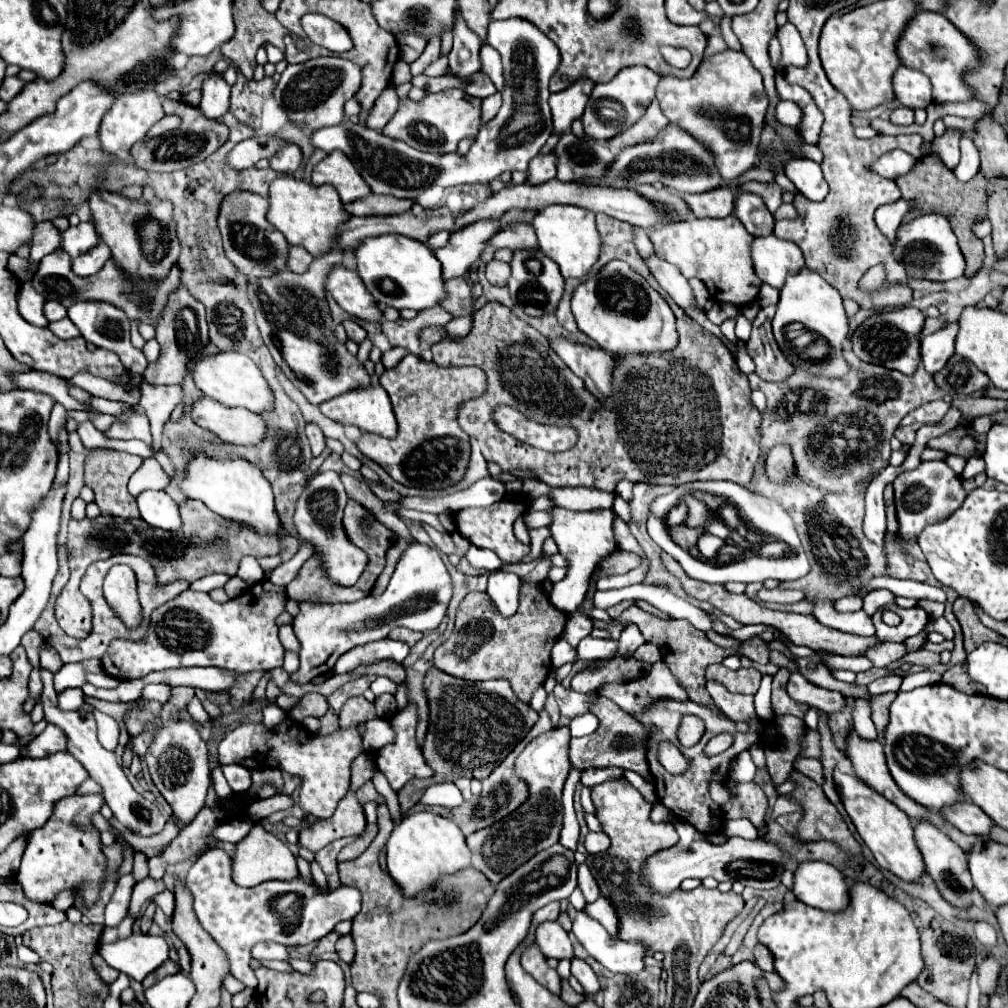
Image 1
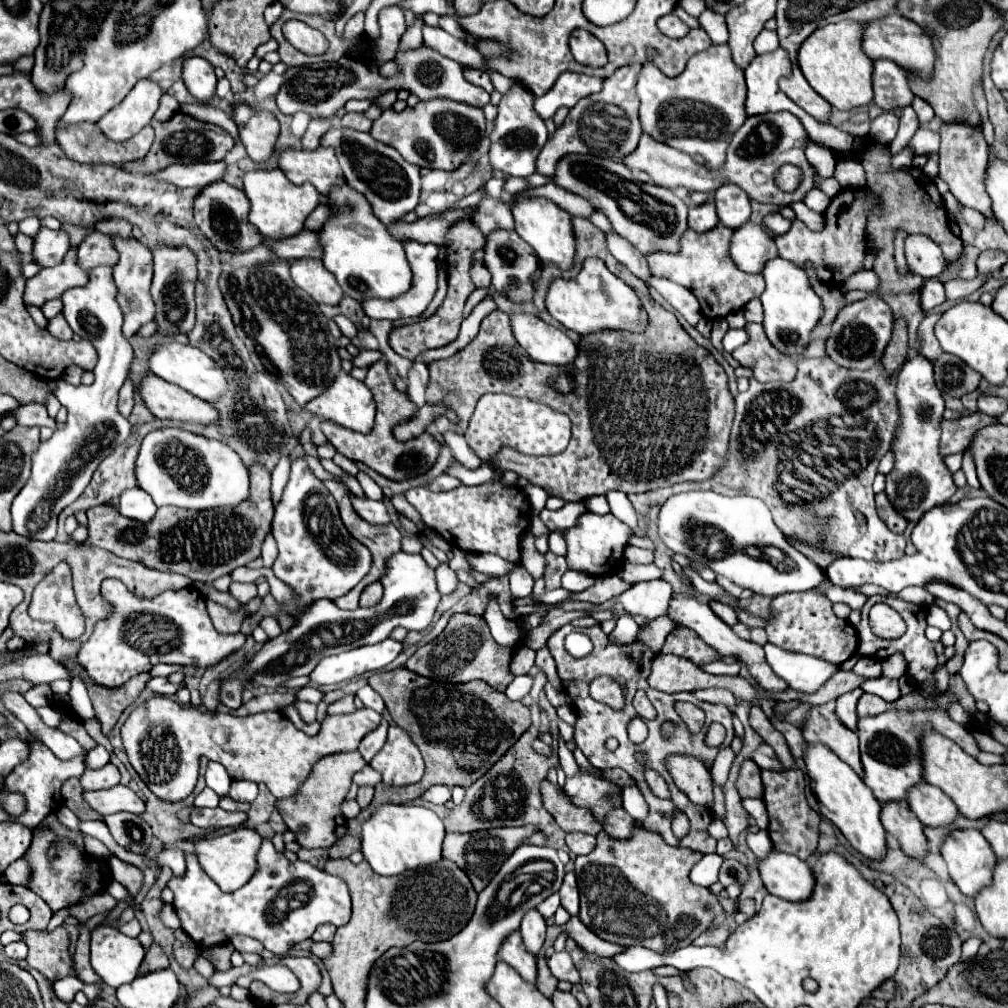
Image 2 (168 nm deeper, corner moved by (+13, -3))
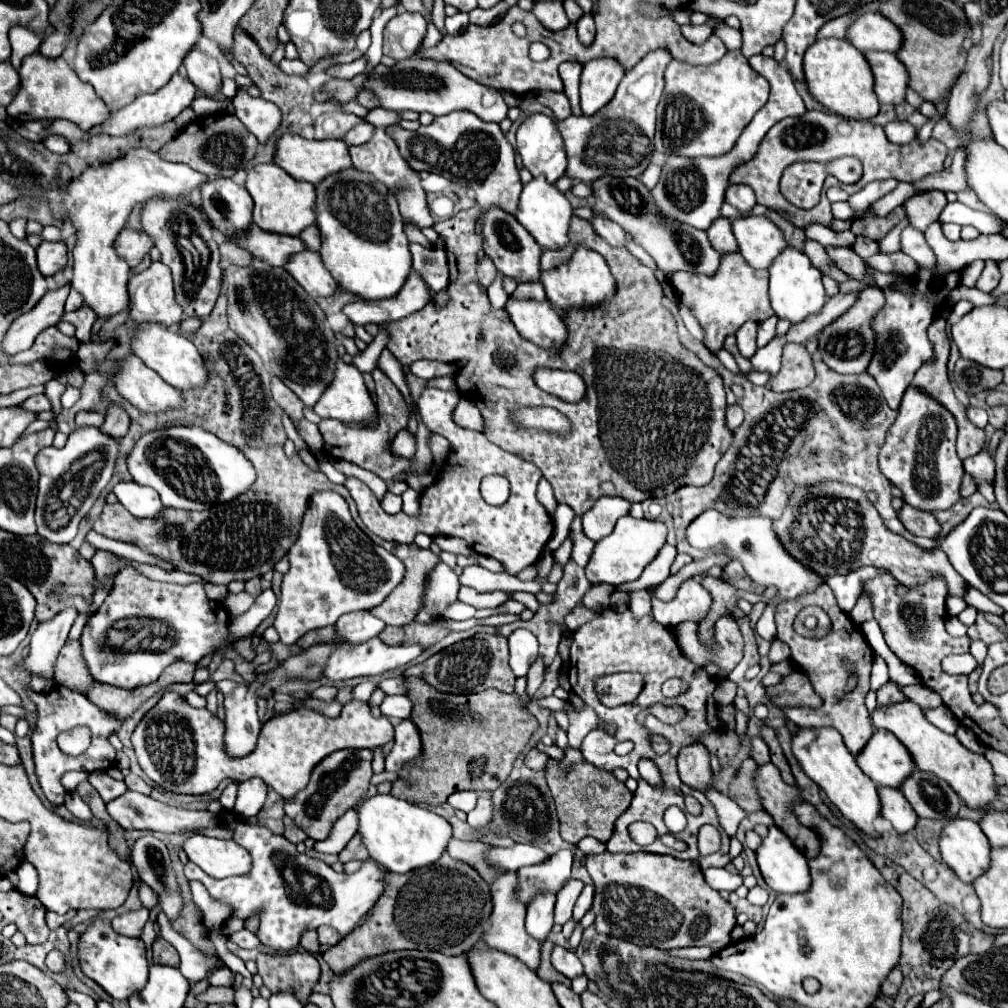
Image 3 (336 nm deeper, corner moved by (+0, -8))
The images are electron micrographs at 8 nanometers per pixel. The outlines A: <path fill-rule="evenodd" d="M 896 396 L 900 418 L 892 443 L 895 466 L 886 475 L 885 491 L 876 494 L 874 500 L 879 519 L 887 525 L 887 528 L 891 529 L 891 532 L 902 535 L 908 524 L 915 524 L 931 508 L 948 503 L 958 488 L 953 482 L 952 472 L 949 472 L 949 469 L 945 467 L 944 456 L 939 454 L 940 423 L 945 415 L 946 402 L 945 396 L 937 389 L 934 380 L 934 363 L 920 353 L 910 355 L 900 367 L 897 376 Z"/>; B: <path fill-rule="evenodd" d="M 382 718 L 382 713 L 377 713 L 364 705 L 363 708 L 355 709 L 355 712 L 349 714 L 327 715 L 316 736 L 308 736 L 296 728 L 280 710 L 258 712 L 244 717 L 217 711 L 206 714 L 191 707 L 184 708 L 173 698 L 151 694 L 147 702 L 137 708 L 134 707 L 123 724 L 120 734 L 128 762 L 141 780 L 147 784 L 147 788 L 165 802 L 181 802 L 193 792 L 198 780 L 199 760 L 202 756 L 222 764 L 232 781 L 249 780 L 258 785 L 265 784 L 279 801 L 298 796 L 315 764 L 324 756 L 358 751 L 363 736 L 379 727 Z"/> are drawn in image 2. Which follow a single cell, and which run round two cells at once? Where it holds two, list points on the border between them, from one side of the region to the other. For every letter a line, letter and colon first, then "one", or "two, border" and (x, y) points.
A: two, border (884, 492), (892, 507), (908, 523)
B: one

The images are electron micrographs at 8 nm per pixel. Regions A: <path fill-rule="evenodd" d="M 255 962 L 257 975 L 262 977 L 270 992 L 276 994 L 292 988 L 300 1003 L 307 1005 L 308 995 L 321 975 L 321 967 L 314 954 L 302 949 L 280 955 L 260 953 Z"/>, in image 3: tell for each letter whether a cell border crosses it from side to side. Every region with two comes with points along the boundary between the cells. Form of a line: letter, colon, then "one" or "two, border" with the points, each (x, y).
A: one

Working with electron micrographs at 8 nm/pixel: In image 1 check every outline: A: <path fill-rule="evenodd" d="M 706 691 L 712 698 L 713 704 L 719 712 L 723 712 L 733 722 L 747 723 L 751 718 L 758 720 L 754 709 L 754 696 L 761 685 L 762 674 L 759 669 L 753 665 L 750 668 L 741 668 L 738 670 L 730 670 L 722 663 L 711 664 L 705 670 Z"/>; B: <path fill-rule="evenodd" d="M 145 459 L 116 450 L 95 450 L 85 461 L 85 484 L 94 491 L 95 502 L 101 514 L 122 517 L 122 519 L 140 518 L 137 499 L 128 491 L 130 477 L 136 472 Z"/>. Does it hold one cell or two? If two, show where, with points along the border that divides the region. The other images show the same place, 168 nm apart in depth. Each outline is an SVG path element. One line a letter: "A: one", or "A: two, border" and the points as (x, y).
A: two, border (706, 680), (715, 679), (732, 692), (752, 695)
B: one

